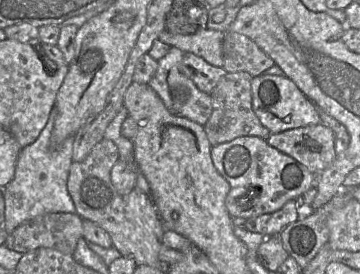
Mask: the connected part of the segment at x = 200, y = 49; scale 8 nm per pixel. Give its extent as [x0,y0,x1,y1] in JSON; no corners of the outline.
[158,28,224,67]

